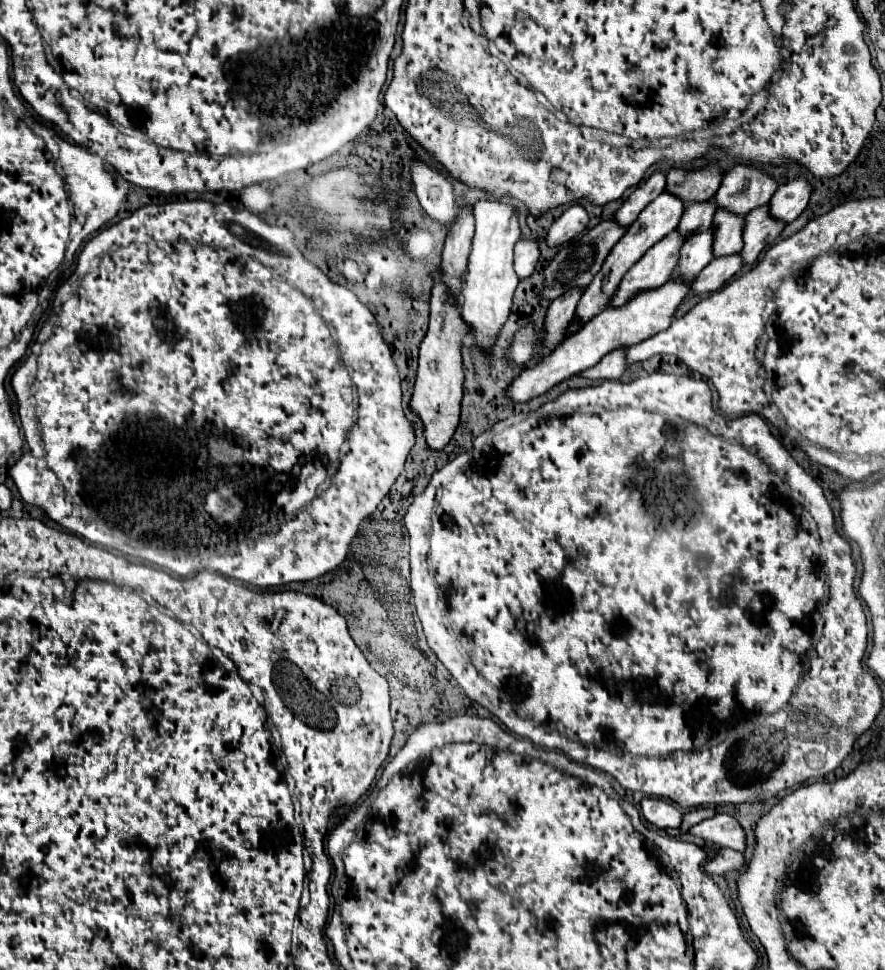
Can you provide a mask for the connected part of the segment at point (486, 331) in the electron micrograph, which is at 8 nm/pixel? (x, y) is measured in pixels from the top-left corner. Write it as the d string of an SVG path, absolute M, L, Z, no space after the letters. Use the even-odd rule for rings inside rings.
M481 198L475 202L473 208L475 236L469 254L465 286L461 292L461 314L463 320L471 326L471 336L475 338L477 346L485 350L497 338L511 310L511 298L519 282L513 270L513 248L515 242L521 238L521 226L517 208L511 204L503 204L501 200Z

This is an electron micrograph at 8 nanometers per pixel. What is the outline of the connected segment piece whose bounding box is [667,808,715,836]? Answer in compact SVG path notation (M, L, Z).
M709 808L691 810L691 812L687 812L687 814L683 816L683 824L681 824L681 828L677 828L677 830L669 828L669 830L667 830L667 834L669 834L669 836L679 836L679 834L685 834L691 826L699 824L699 822L701 822L701 820L705 820L705 818L713 818L713 816L715 816L715 810L709 810Z

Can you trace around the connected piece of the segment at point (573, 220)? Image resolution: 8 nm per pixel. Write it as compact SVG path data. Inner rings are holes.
M581 204L567 208L563 212L563 216L559 220L555 220L555 224L551 226L551 230L547 234L547 244L559 246L559 244L569 242L571 238L575 238L577 234L581 234L585 230L587 222L589 222L589 214Z

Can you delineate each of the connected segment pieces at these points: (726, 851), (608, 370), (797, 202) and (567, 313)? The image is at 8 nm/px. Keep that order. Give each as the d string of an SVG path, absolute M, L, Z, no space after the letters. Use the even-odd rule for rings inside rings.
M721 848L717 858L709 860L705 864L705 870L709 874L727 874L731 870L741 870L743 864L745 864L743 852L737 852L737 850L731 850L731 848Z
M627 348L611 350L597 366L585 370L581 376L591 380L619 380L629 368L629 362L625 362L625 354L627 354Z
M797 176L777 188L773 198L769 200L771 214L785 222L793 222L807 206L811 198L813 186L807 182L805 176Z
M577 288L577 290L567 290L561 298L555 298L547 310L547 318L545 318L545 328L547 328L547 346L549 350L553 350L561 340L563 340L563 332L569 326L569 322L573 320L573 310L577 310L577 302L581 298L581 294L585 292L585 288Z

